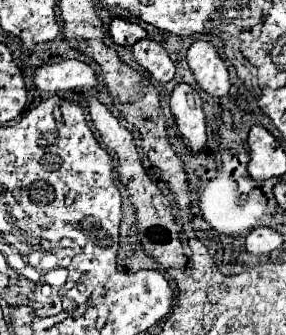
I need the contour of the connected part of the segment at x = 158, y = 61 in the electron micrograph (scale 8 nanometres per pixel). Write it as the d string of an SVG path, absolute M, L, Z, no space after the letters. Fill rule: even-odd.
M149 37L145 41L137 41L133 45L133 55L135 55L135 61L147 69L147 73L159 81L159 83L169 83L173 77L175 77L175 65L173 61L169 59L169 55L165 53L165 49L151 41Z

